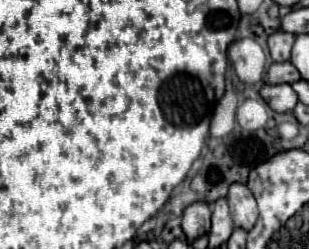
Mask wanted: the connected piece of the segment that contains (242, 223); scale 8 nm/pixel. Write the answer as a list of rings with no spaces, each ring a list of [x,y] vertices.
[[[233,183],[229,187],[227,201],[229,201],[229,209],[231,209],[235,225],[245,231],[253,229],[253,225],[257,221],[257,203],[255,203],[255,197],[249,191],[249,187],[243,183]]]

